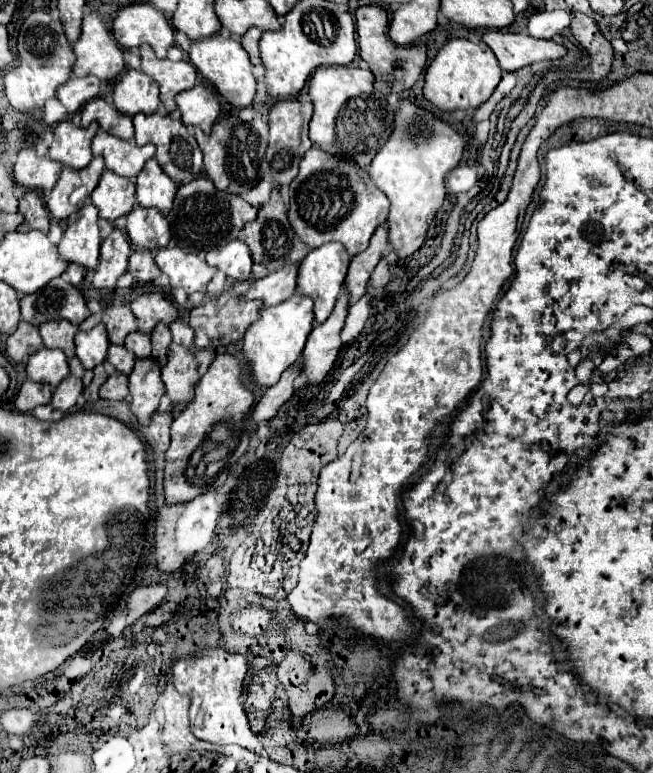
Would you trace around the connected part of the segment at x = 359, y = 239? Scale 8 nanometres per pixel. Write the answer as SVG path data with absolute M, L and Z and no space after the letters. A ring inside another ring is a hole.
M311 147L299 163L299 175L289 185L289 223L295 235L311 249L339 241L353 257L361 253L379 225L387 221L389 199L381 193L355 161L337 161L317 147Z

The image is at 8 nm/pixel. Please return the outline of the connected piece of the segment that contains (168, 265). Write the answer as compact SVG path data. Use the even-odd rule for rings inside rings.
M179 247L159 249L155 255L155 263L169 277L171 287L183 287L187 295L201 291L205 293L207 283L215 275L217 269L209 267L195 253L185 253Z

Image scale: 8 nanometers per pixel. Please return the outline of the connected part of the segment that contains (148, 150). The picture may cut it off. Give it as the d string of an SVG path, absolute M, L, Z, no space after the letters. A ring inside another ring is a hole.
M99 131L93 139L93 155L101 155L105 159L105 167L113 173L133 179L155 155L155 149L153 145L137 147L133 141L121 141L105 131Z

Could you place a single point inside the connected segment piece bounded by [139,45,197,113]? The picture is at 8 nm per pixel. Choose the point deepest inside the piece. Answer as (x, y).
(172, 78)

